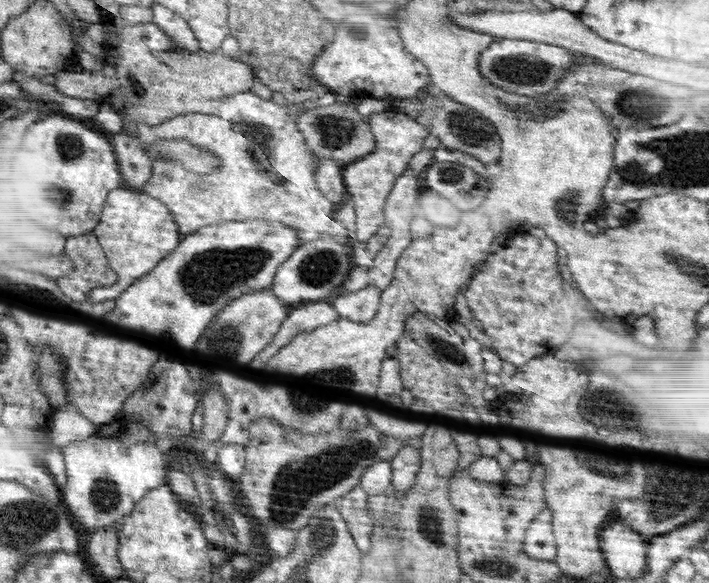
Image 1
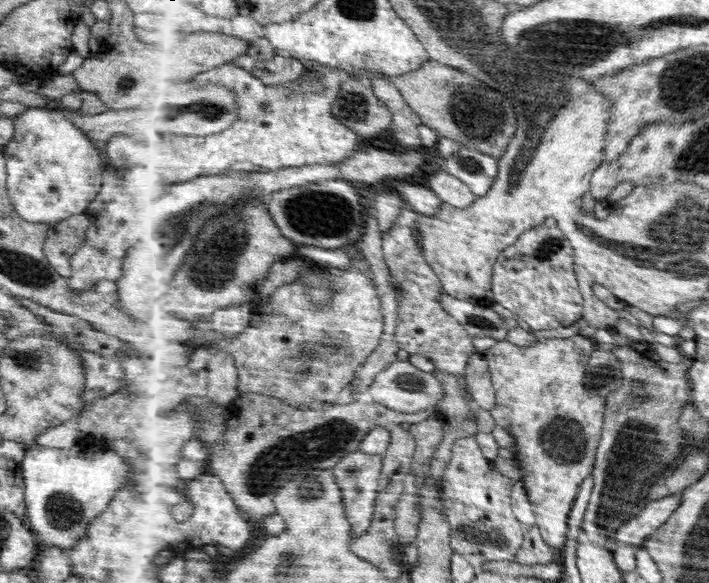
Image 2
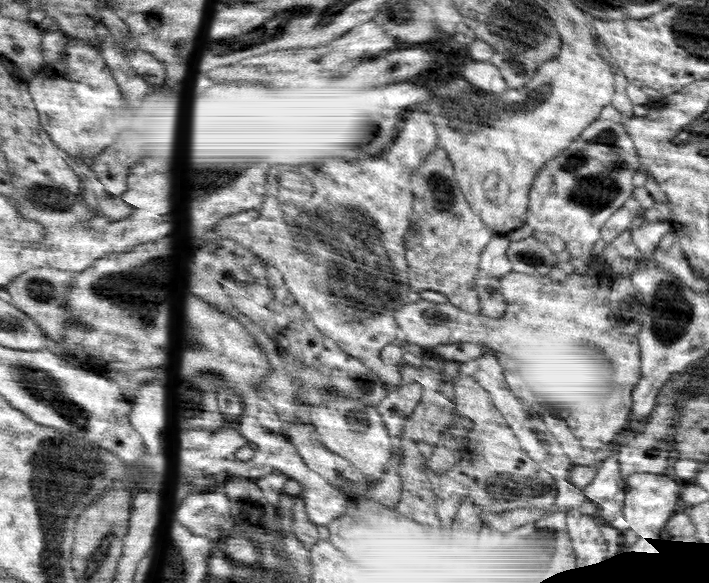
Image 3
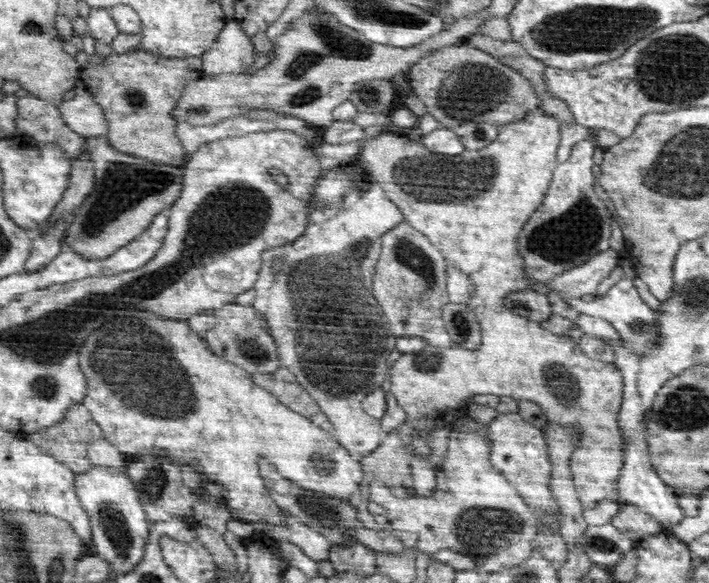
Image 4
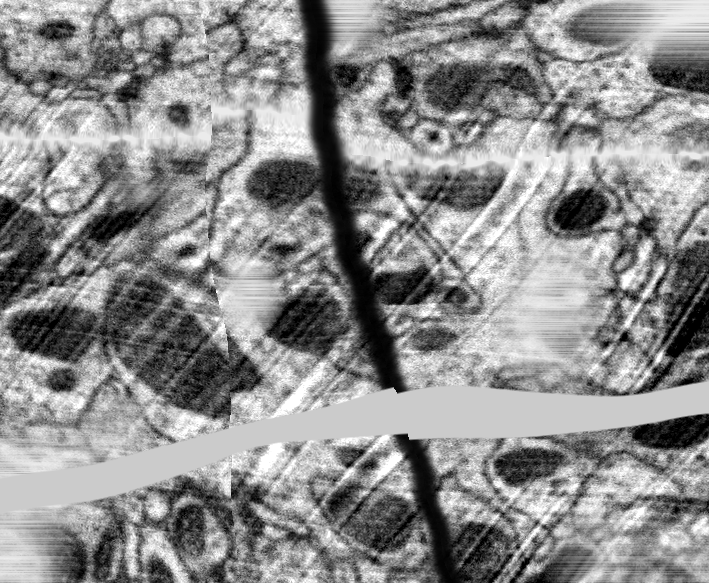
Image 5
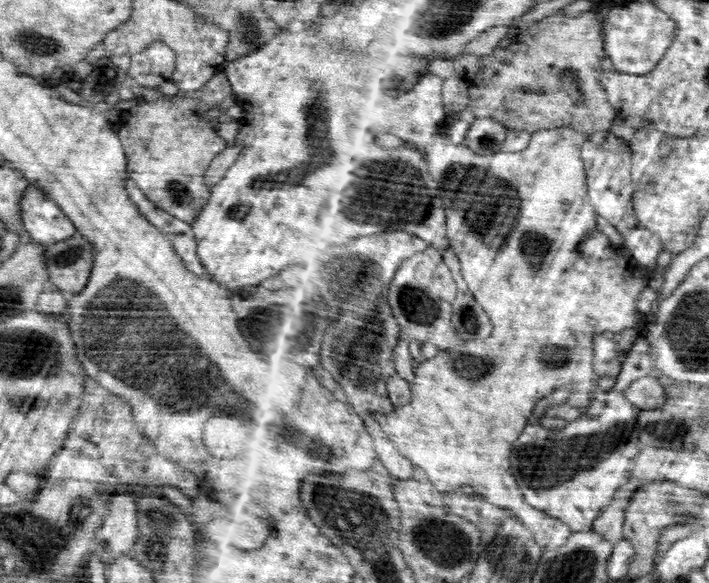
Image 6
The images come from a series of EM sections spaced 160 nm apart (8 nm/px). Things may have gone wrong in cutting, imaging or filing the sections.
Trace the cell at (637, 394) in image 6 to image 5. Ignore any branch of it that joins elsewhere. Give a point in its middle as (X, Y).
(485, 198)

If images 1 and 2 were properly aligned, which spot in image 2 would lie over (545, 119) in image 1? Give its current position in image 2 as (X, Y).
(570, 94)

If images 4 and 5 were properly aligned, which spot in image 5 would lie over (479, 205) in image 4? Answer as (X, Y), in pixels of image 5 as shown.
(487, 194)

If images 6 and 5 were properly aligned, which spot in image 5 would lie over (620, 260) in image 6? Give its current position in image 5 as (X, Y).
(608, 222)

